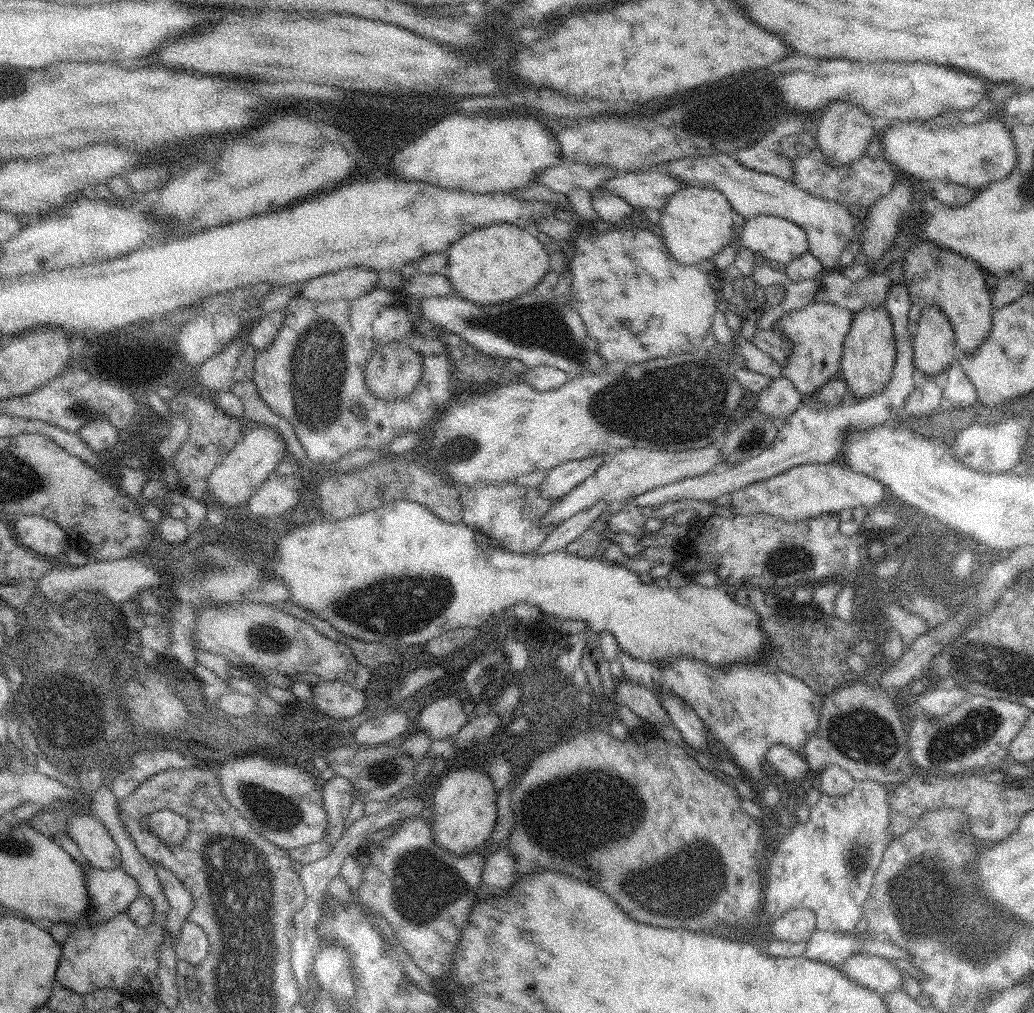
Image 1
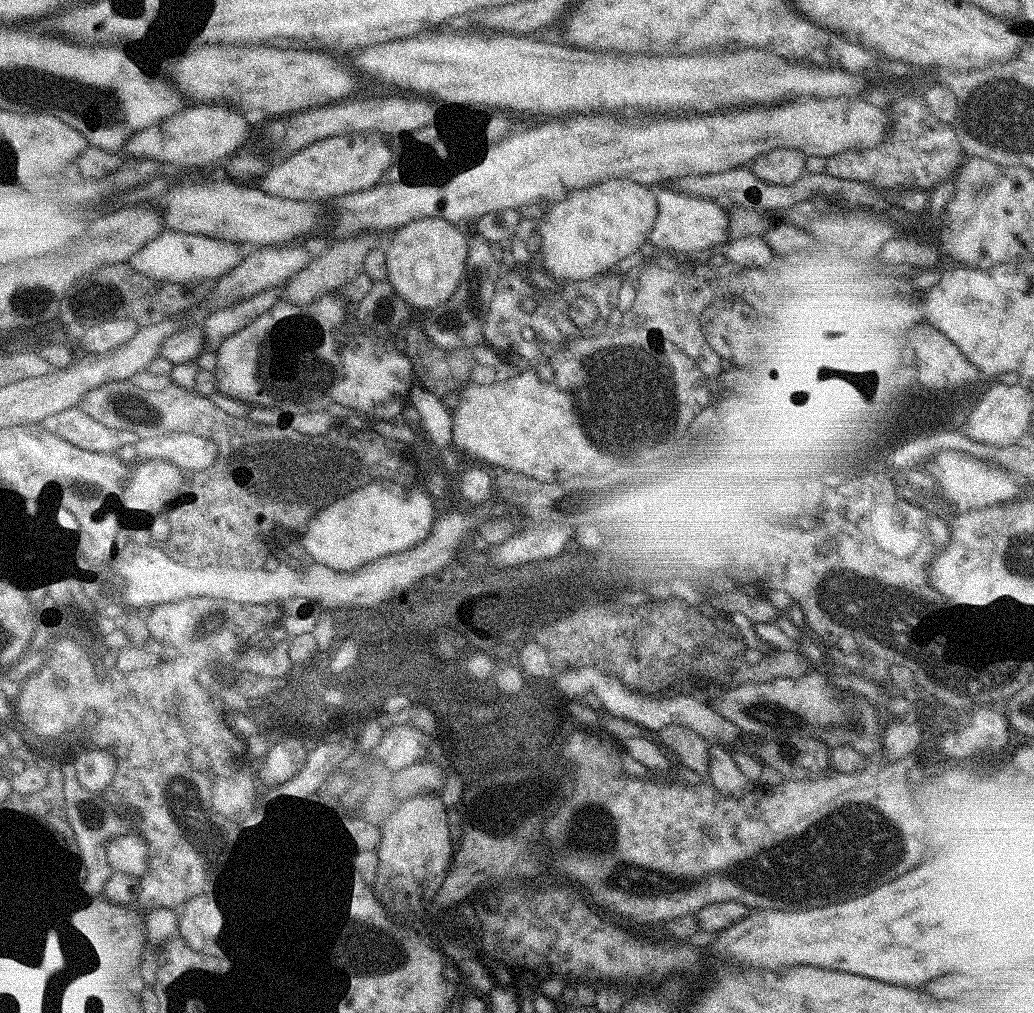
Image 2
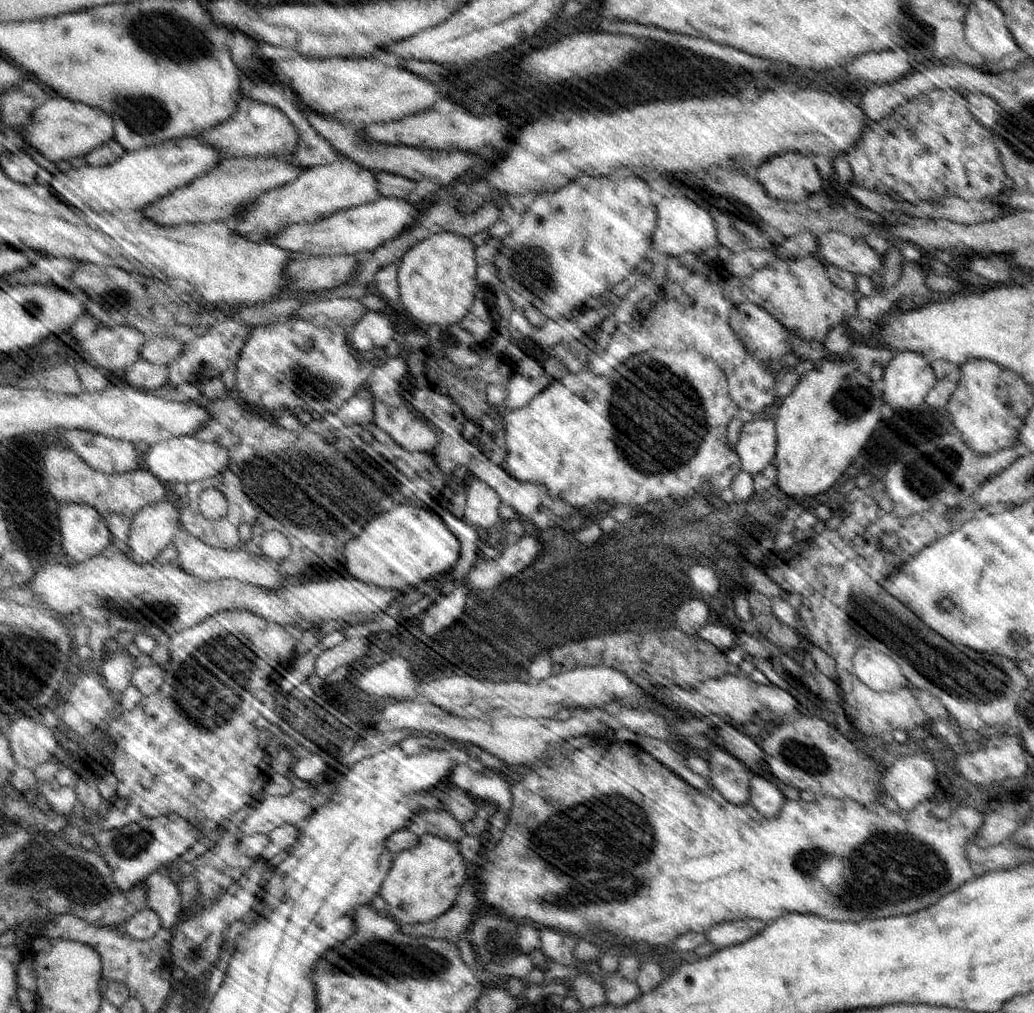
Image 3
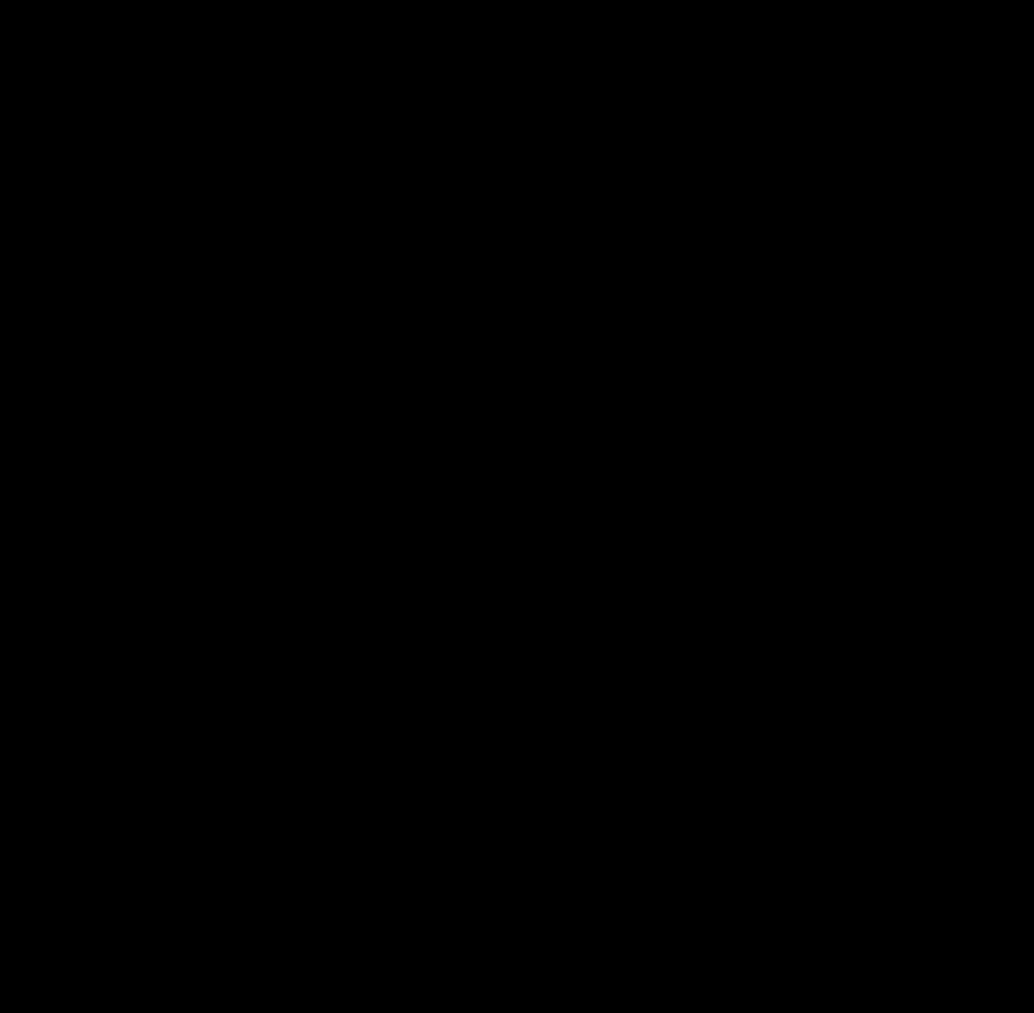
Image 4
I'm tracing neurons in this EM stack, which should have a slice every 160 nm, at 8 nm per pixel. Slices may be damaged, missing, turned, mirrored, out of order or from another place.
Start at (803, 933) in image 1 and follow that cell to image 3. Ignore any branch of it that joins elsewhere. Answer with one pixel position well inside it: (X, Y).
(739, 932)

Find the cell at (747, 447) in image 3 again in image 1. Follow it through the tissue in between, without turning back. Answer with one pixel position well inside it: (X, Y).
(780, 399)

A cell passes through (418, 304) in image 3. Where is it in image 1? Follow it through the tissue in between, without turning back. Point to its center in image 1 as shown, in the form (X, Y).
(501, 261)

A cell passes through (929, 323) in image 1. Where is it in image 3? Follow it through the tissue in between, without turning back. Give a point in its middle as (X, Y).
(908, 380)

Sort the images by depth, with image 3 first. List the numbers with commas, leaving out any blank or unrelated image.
3, 2, 1

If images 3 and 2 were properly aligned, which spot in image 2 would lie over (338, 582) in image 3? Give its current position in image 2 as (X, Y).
(313, 560)

